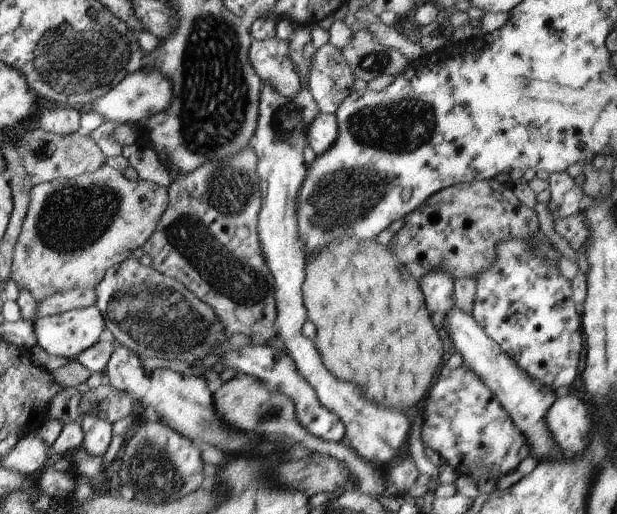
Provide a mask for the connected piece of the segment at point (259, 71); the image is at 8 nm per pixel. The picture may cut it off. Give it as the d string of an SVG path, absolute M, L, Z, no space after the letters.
M272 39L252 40L248 59L254 73L275 89L282 97L291 98L301 89L301 79L288 59L287 41Z

